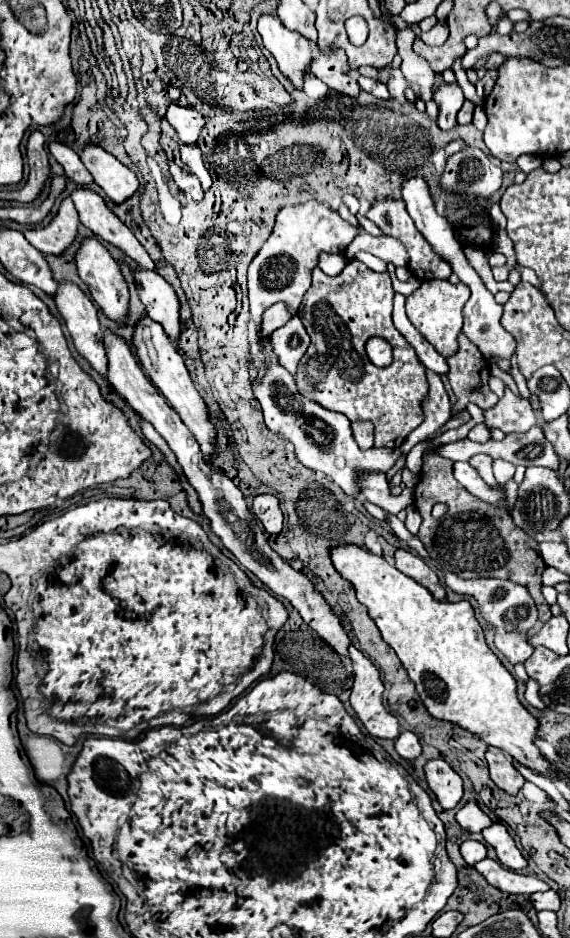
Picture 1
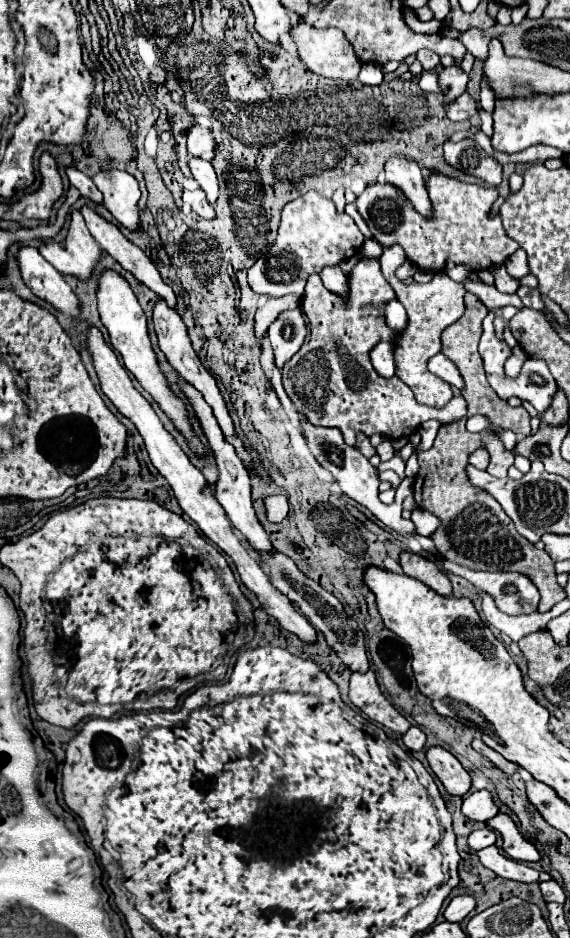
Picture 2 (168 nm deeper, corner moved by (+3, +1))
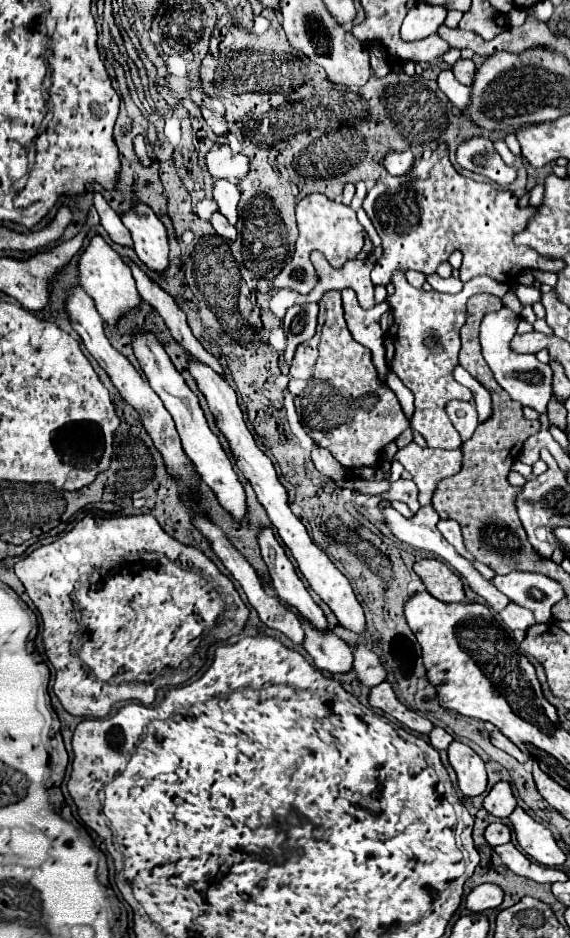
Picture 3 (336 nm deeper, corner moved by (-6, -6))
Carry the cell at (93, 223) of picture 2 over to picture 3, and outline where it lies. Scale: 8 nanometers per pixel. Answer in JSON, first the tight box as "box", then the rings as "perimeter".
{"box":[121,257,223,375],"perimeter":[[[121,257],[121,259],[129,265],[133,277],[135,277],[135,281],[137,281],[137,291],[139,291],[139,295],[141,295],[147,303],[151,303],[151,305],[155,307],[155,311],[163,317],[165,325],[169,327],[171,335],[179,341],[179,345],[181,345],[185,351],[189,351],[195,359],[207,363],[207,365],[213,367],[219,375],[223,375],[223,367],[219,365],[219,361],[217,361],[213,355],[209,355],[209,353],[203,349],[203,345],[197,341],[197,337],[191,333],[191,329],[189,329],[189,325],[187,325],[187,317],[185,317],[185,313],[181,311],[181,307],[175,303],[175,299],[173,299],[161,285],[157,285],[153,279],[149,279],[149,275],[147,275],[137,263],[133,263],[129,257]]]}

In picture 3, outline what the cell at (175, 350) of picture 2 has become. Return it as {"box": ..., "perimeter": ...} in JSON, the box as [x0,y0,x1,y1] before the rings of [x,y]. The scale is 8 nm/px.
{"box":[187,353,365,635],"perimeter":[[[187,353],[187,357],[189,357],[189,367],[191,367],[191,377],[195,379],[199,391],[205,395],[207,405],[209,405],[209,411],[213,413],[219,431],[227,437],[235,465],[239,467],[239,471],[253,485],[253,491],[255,491],[259,503],[267,509],[267,515],[269,515],[273,527],[277,529],[279,537],[283,539],[283,543],[293,553],[293,557],[295,557],[295,561],[299,565],[299,571],[307,579],[309,587],[331,607],[331,611],[335,613],[335,617],[339,619],[341,625],[345,625],[347,629],[351,629],[351,631],[355,631],[355,633],[361,635],[365,631],[365,617],[363,617],[363,609],[361,609],[359,601],[355,599],[355,593],[353,593],[347,577],[341,571],[337,571],[337,567],[329,561],[329,557],[317,545],[313,545],[313,541],[307,535],[307,529],[303,527],[303,523],[291,513],[291,509],[287,505],[287,491],[281,485],[281,481],[277,479],[277,473],[275,473],[275,467],[273,467],[271,459],[257,447],[251,431],[247,429],[247,425],[243,421],[243,413],[241,413],[241,409],[237,405],[235,391],[211,367],[205,367],[205,363],[197,363],[189,353]]]}

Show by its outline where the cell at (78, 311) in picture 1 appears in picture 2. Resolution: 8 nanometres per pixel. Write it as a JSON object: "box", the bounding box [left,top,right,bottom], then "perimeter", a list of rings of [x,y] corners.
{"box":[88,328,318,644],"perimeter":[[[90,328],[88,330],[88,350],[94,358],[94,366],[96,366],[96,372],[98,372],[98,378],[100,378],[100,386],[102,386],[102,392],[110,398],[110,402],[128,418],[136,424],[140,436],[144,438],[146,442],[146,450],[150,454],[150,460],[152,464],[156,466],[156,470],[168,480],[170,488],[174,490],[174,496],[178,500],[178,504],[182,506],[182,510],[196,522],[196,526],[202,530],[202,534],[206,534],[220,550],[224,550],[236,564],[236,570],[240,574],[240,580],[244,582],[244,586],[256,594],[256,598],[260,600],[260,606],[264,608],[264,612],[272,618],[276,618],[280,622],[280,626],[292,634],[296,634],[302,642],[306,644],[316,644],[318,642],[318,632],[316,628],[308,622],[308,618],[304,614],[300,614],[292,600],[288,600],[278,588],[274,588],[270,584],[270,578],[262,572],[258,560],[256,560],[256,554],[246,548],[234,534],[234,528],[232,528],[232,522],[228,520],[224,508],[220,506],[220,502],[214,498],[212,494],[212,488],[208,486],[206,478],[202,476],[202,472],[192,466],[192,462],[188,460],[188,456],[184,454],[184,450],[176,444],[176,440],[168,434],[168,430],[162,426],[162,422],[158,420],[156,412],[152,410],[150,402],[134,388],[134,384],[130,382],[128,378],[128,372],[124,370],[124,366],[118,364],[118,358],[114,354],[114,350],[110,346],[106,346],[100,330],[96,328]]]}

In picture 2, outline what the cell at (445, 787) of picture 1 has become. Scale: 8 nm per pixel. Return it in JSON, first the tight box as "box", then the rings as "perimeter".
{"box":[426,746,472,796],"perimeter":[[[434,746],[426,750],[426,758],[430,762],[432,772],[442,780],[444,788],[452,796],[464,796],[470,790],[472,786],[470,772],[458,762],[458,758],[450,750],[442,746]]]}

